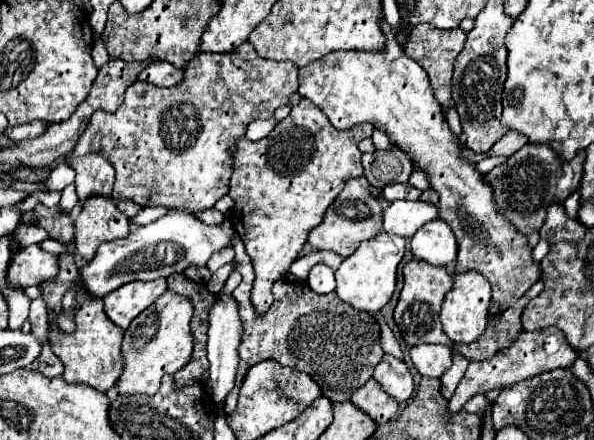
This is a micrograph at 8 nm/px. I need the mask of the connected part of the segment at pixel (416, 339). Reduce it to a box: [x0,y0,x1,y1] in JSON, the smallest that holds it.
[394,259,452,347]

